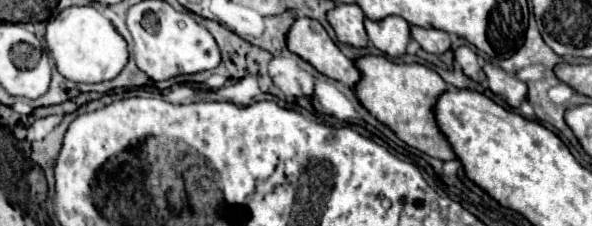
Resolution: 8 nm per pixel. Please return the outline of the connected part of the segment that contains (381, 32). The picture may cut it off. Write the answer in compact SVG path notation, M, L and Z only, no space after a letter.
M386 17L382 21L366 19L366 31L374 47L388 57L402 57L410 43L410 25L402 17Z

